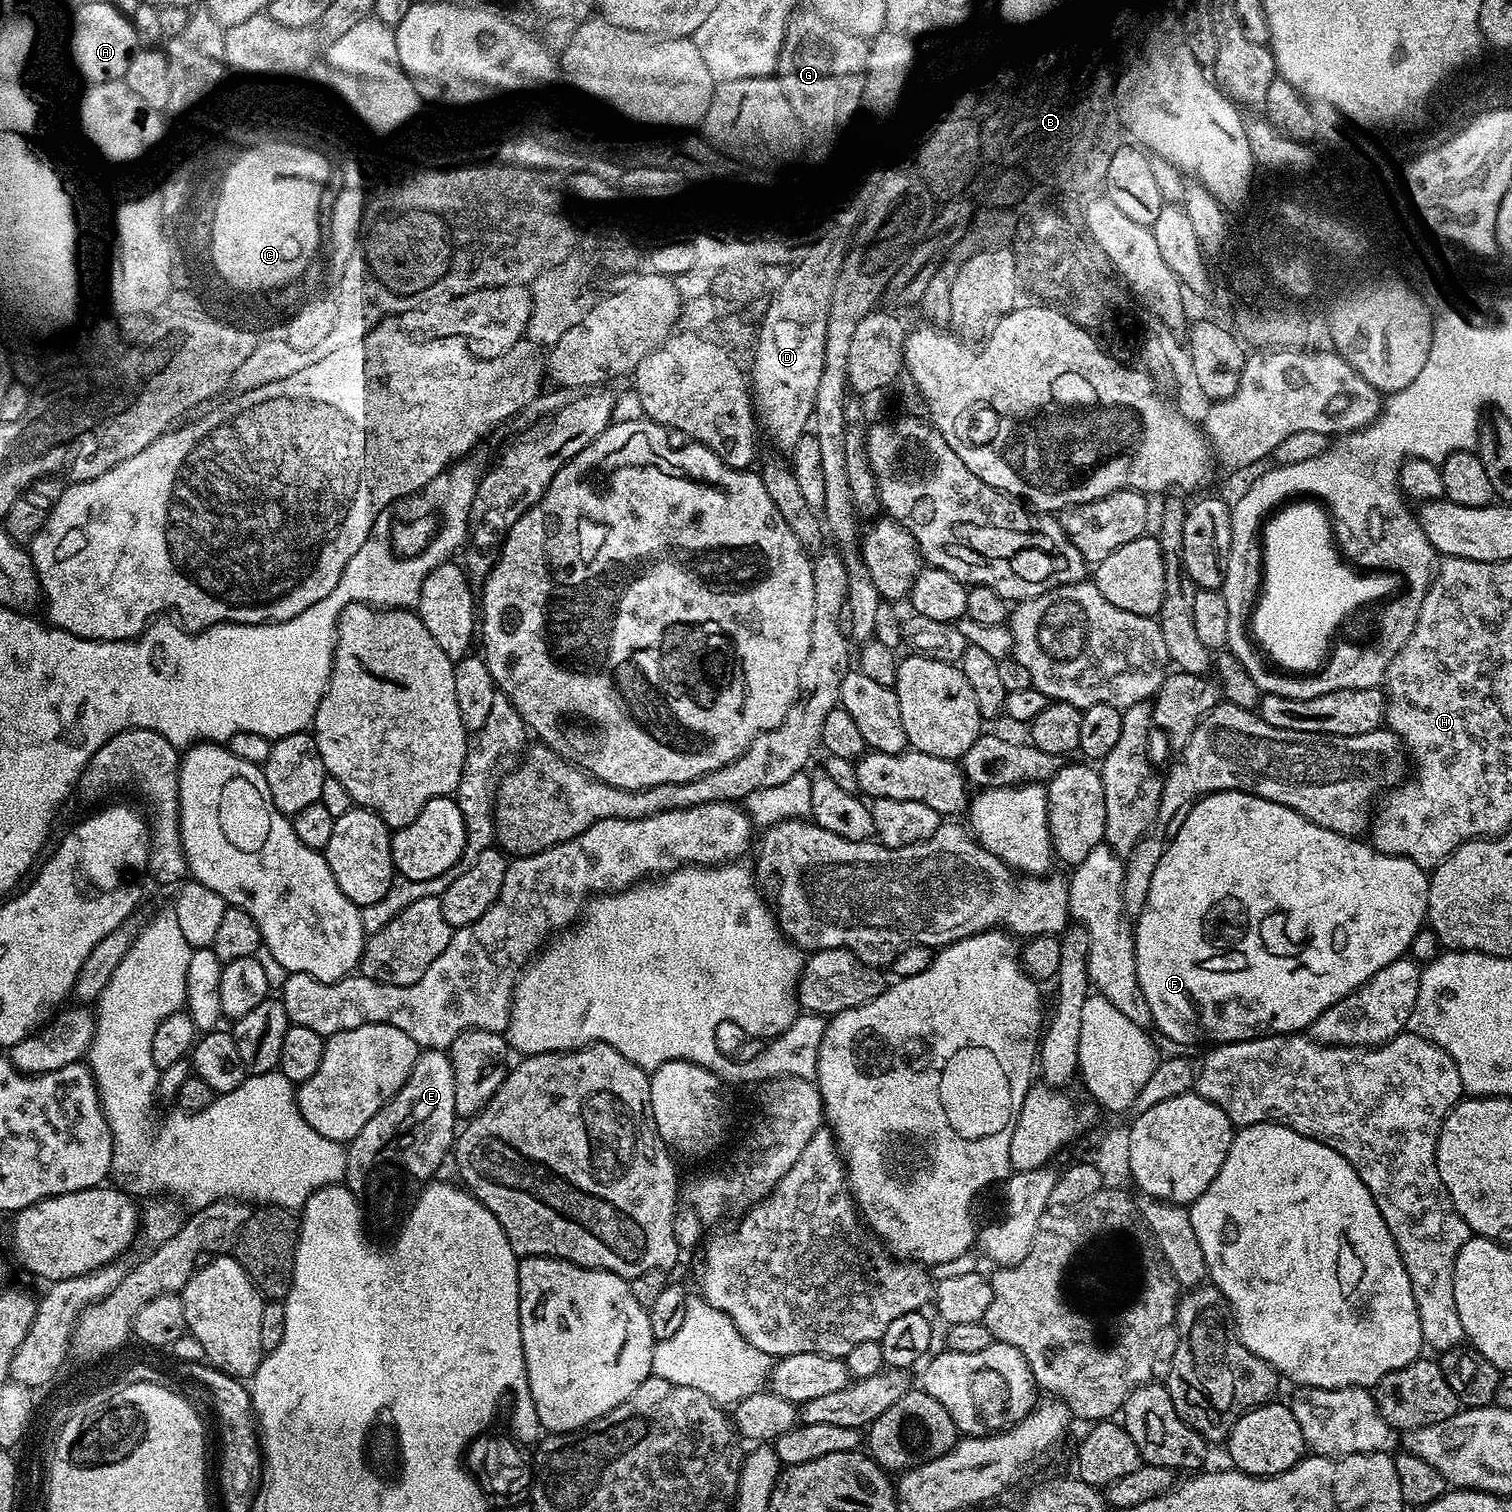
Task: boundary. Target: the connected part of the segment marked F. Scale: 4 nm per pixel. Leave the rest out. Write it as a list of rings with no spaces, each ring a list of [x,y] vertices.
[[[1212,792],[1208,796],[1202,796],[1187,809],[1184,821],[1180,824],[1180,830],[1176,837],[1167,841],[1162,858],[1154,870],[1154,878],[1150,882],[1150,894],[1148,902],[1144,909],[1140,911],[1139,919],[1134,924],[1134,935],[1136,938],[1136,973],[1140,982],[1140,992],[1144,994],[1144,1000],[1151,1008],[1152,1021],[1155,1025],[1160,1024],[1161,1032],[1169,1036],[1176,1044],[1196,1044],[1199,1040],[1212,1040],[1216,1044],[1232,1044],[1235,1040],[1255,1040],[1258,1036],[1267,1036],[1269,1034],[1300,1034],[1305,1030],[1311,1029],[1318,1017],[1320,1017],[1327,1008],[1334,1006],[1346,994],[1350,994],[1358,986],[1362,986],[1375,974],[1377,968],[1390,966],[1390,962],[1401,959],[1411,949],[1414,938],[1425,927],[1426,917],[1428,915],[1428,882],[1429,873],[1425,869],[1419,868],[1413,860],[1408,860],[1404,856],[1391,856],[1382,854],[1379,850],[1372,847],[1371,843],[1363,839],[1353,838],[1351,836],[1337,836],[1334,830],[1326,830],[1314,822],[1310,822],[1302,814],[1298,814],[1294,809],[1282,806],[1278,802],[1270,802],[1266,798],[1258,798],[1254,794],[1245,792]]]

